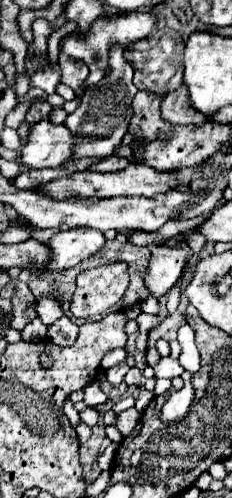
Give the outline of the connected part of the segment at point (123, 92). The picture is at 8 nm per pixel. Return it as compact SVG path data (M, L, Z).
M116 48L116 50L112 50L112 58L110 58L112 72L108 76L104 76L98 84L86 88L78 108L72 114L68 114L68 118L64 122L76 134L76 154L72 158L110 156L120 146L122 136L126 134L126 130L130 126L130 120L134 116L132 98L138 92L138 88L132 82L134 70L124 60L122 48Z

